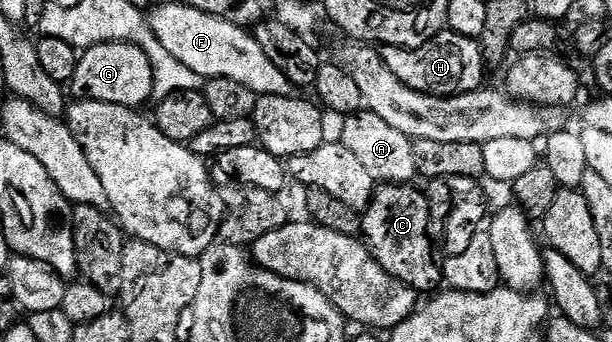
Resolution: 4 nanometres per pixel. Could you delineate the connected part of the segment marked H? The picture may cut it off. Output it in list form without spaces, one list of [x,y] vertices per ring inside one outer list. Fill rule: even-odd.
[[[448,29],[418,47],[381,47],[380,53],[387,69],[391,69],[403,85],[424,95],[466,95],[480,91],[487,72],[480,42]]]

